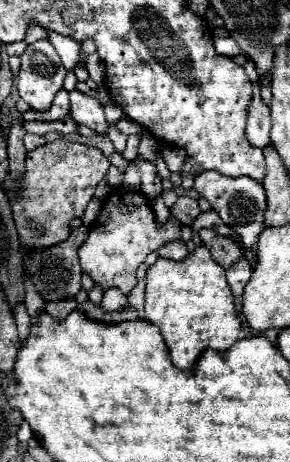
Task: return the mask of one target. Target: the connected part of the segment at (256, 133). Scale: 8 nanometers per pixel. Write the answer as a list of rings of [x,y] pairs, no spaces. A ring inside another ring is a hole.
[[[254,95],[252,105],[250,105],[246,137],[248,137],[250,145],[254,145],[258,149],[264,149],[270,145],[270,111],[258,95]]]

